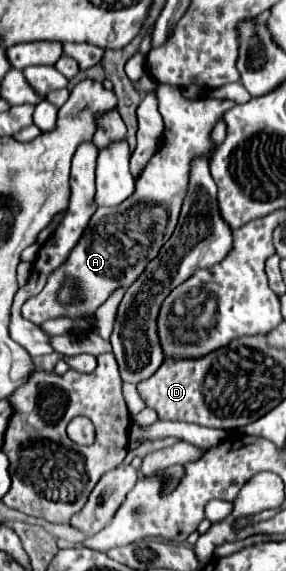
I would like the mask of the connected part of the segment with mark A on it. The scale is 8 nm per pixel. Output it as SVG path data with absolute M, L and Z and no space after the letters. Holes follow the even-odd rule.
M164 84L156 86L158 110L164 120L164 144L144 168L136 180L136 190L130 198L114 208L98 208L90 218L82 238L70 252L68 260L56 268L42 290L42 294L30 298L22 306L22 316L34 324L42 324L52 318L86 318L96 312L106 298L118 290L128 288L144 272L146 264L158 256L164 242L172 236L178 222L178 212L188 188L190 160L198 154L210 154L210 132L222 114L236 106L232 100L216 100L210 96L184 98L180 88L170 88ZM64 278L76 278L82 288L84 302L76 306L62 306L56 300L56 290Z

